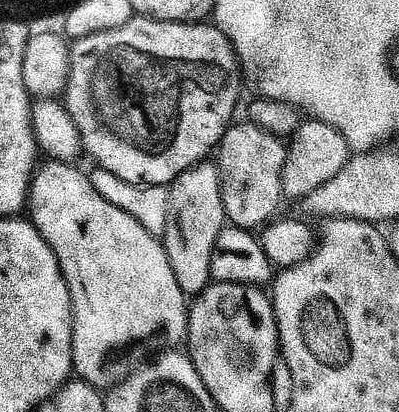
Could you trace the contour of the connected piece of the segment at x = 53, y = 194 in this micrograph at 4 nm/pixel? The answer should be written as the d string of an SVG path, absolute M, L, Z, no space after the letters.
M49 160L36 171L31 183L31 221L45 243L53 249L61 275L71 292L76 377L96 390L108 392L158 352L176 347L173 346L176 342L186 341L189 306L187 296L175 280L175 272L171 272L171 260L167 260L162 239L151 236L139 220L103 200L103 196L95 192L92 177L77 169L81 168Z

